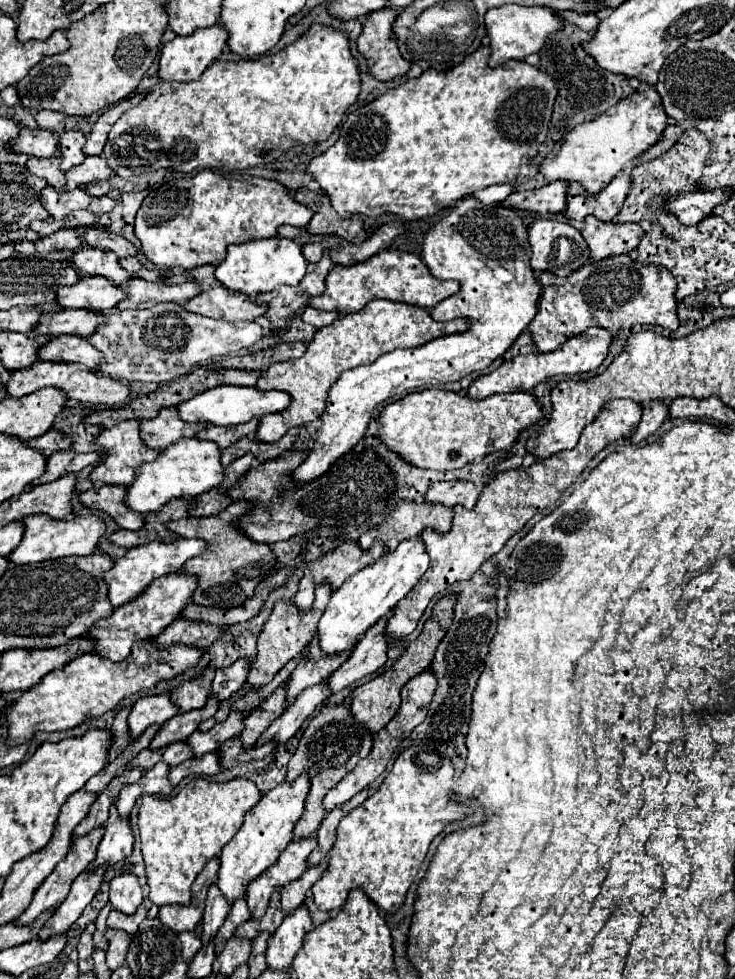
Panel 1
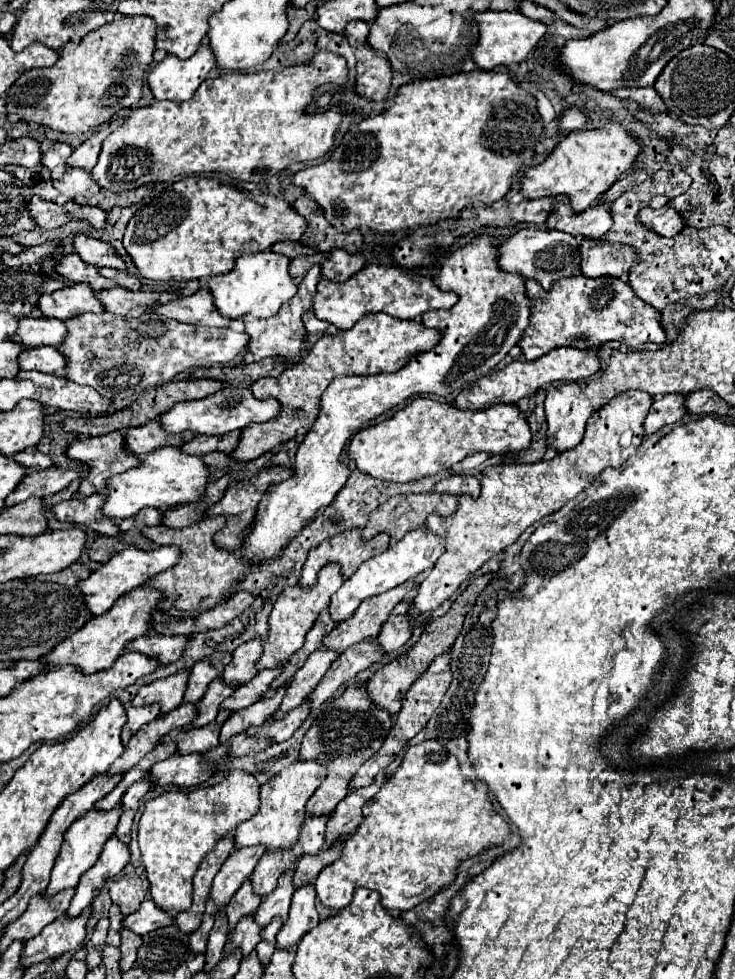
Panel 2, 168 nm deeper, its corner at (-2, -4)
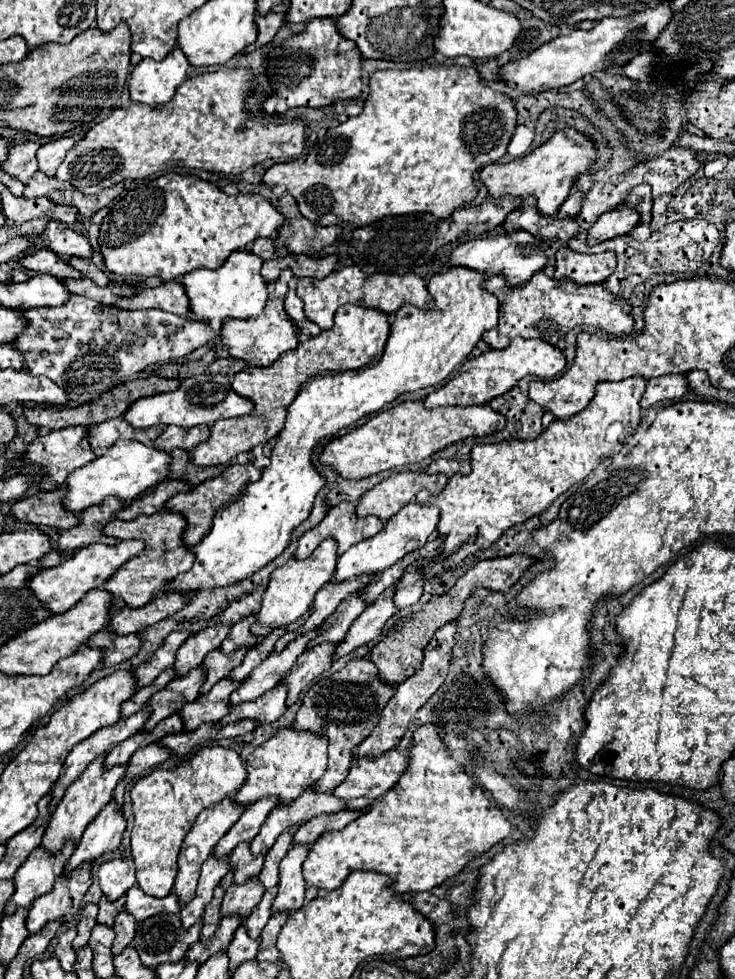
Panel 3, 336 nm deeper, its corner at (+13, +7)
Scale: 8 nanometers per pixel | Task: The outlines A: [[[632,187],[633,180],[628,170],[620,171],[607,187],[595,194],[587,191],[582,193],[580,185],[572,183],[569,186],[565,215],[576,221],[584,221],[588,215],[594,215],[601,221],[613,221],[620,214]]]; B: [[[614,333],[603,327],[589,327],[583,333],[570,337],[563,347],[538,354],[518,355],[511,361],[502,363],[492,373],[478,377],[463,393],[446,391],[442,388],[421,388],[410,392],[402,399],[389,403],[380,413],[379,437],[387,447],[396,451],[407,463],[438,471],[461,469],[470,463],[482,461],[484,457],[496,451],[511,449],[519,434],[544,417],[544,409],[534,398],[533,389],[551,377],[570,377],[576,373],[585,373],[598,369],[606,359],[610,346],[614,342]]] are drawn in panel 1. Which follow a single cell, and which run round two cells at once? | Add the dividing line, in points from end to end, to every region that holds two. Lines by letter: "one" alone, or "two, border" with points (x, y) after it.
A: one
B: two, border (531, 392), (514, 390), (494, 393), (485, 398), (478, 399), (471, 398), (465, 393)

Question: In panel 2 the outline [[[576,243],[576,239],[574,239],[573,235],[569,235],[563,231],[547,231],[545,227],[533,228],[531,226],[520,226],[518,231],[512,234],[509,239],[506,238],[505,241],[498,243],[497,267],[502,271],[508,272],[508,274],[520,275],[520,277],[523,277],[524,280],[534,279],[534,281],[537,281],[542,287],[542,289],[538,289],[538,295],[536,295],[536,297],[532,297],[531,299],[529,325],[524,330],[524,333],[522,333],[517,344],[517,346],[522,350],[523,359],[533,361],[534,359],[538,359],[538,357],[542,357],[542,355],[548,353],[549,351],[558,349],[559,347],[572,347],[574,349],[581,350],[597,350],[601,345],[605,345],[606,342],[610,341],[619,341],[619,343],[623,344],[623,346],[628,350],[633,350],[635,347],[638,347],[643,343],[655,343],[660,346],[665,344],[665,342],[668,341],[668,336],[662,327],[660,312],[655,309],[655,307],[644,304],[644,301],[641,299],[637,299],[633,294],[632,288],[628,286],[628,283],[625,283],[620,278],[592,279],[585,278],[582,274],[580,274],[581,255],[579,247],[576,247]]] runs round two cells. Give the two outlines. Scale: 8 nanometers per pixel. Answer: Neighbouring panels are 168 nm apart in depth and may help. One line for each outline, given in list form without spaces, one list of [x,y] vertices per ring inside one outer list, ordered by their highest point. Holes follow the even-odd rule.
[[[520,226],[510,238],[498,243],[497,267],[508,274],[534,279],[543,291],[552,288],[554,282],[580,273],[580,249],[573,235],[563,231],[547,231],[545,227]]]
[[[579,273],[554,282],[548,291],[538,289],[538,295],[531,299],[529,325],[522,333],[517,346],[522,350],[523,359],[533,361],[559,347],[597,350],[610,341],[619,341],[626,349],[633,350],[643,343],[662,346],[668,341],[668,336],[662,327],[660,312],[637,299],[628,283],[620,278],[585,278]]]

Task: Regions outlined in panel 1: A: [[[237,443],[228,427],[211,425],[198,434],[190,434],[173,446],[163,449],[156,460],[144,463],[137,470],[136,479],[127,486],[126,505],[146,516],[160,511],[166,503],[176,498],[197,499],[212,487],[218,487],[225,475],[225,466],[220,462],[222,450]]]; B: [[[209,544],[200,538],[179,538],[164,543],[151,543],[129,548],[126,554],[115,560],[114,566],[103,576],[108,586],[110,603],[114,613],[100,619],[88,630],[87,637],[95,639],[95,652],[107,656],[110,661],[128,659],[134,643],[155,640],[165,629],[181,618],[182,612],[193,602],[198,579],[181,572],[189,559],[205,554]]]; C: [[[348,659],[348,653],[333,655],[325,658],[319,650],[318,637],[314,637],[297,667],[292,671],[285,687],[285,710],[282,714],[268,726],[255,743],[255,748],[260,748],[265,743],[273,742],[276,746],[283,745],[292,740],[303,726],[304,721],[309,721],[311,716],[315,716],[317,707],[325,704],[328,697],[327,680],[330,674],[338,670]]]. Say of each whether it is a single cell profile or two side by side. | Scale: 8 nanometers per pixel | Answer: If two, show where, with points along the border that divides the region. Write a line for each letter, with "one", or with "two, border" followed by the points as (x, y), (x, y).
A: two, border (193, 434), (199, 438), (212, 440), (221, 450)
B: two, border (180, 572), (174, 571), (158, 576), (136, 598), (115, 608)
C: two, border (326, 680), (321, 680), (316, 684), (307, 686), (285, 706)

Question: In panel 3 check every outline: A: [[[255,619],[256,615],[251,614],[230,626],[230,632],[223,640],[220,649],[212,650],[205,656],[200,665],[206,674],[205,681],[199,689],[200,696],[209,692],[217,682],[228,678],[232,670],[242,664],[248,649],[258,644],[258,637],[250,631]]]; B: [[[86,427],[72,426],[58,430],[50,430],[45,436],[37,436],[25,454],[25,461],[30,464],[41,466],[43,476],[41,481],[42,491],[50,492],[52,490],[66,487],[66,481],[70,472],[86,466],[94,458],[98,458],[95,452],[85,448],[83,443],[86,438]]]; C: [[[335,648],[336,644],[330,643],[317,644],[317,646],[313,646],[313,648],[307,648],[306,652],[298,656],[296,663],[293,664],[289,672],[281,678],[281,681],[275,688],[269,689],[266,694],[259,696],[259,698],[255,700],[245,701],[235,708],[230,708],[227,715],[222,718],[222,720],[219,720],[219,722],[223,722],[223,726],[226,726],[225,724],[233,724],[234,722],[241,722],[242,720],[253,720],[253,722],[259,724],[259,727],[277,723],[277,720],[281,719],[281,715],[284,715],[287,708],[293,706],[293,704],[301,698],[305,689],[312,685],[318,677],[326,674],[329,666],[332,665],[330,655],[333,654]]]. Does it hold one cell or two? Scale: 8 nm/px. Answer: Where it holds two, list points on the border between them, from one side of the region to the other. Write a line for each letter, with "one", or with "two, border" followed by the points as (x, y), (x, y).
A: two, border (220, 648), (225, 654), (241, 647), (247, 649)
B: one
C: two, border (278, 685), (281, 684), (286, 690), (285, 705), (287, 707)

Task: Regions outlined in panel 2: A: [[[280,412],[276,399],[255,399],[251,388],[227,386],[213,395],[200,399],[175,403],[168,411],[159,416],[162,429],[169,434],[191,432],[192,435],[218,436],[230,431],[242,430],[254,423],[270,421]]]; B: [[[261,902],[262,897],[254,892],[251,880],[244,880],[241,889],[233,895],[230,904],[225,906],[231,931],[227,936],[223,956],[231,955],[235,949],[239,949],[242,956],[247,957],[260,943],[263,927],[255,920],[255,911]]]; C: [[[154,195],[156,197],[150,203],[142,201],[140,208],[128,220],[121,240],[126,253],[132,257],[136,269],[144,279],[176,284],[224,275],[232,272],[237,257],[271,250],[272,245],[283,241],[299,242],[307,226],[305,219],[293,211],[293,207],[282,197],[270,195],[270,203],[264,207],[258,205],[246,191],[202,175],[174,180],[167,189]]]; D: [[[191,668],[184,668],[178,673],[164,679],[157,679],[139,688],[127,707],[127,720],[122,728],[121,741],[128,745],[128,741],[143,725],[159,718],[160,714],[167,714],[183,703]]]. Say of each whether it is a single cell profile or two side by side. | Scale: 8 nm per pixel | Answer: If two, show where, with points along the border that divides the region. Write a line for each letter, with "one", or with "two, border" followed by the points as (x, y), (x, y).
A: one
B: two, border (254, 914), (242, 916), (232, 930)
C: one
D: two, border (131, 706), (156, 702), (160, 706), (161, 713)

